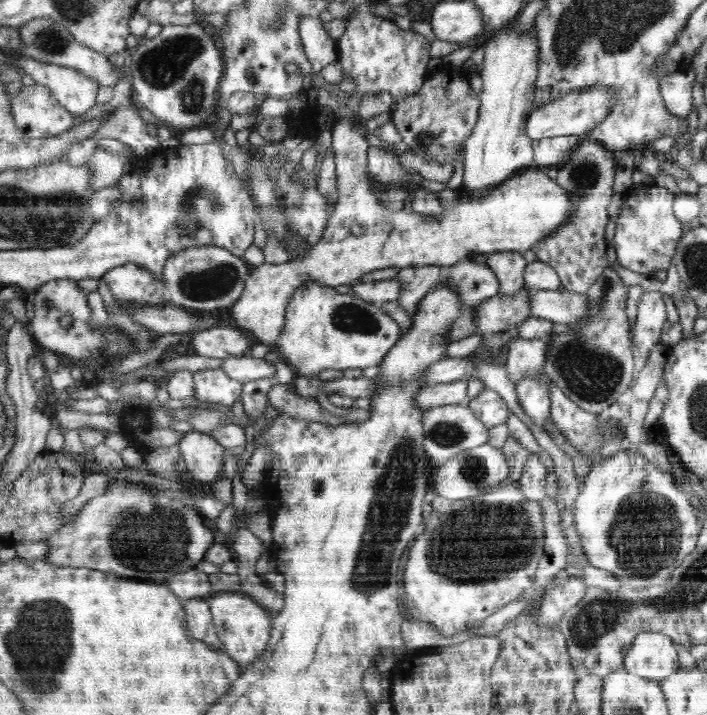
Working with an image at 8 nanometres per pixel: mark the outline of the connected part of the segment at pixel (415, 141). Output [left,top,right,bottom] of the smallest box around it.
[390,63,479,167]

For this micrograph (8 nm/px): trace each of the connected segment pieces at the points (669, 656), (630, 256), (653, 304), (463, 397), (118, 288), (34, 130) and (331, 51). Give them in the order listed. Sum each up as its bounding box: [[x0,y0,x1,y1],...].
[[623,632,678,682],[612,184,683,276],[631,291,667,360],[414,380,468,410],[102,262,168,305],[11,83,83,139],[298,16,338,73]]

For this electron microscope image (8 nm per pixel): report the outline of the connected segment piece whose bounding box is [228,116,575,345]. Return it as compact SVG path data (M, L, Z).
M346 116L336 117L330 130L339 197L322 238L314 246L310 245L308 254L300 258L289 258L284 264L264 263L262 266L252 268L243 293L228 309L231 325L250 332L254 343L278 345L280 332L286 322L285 312L290 297L301 284L308 281L336 287L341 284L351 284L356 279L362 278L363 274L390 267L404 270L407 266L438 265L446 268L467 260L472 255L487 255L504 251L524 254L527 250L534 248L538 242L554 234L575 212L572 201L568 197L568 191L564 190L564 187L560 187L556 180L550 179L544 172L530 169L521 175L515 174L498 186L483 189L480 194L467 194L459 190L457 204L453 209L445 209L440 217L422 217L414 213L414 210L399 210L398 213L390 213L369 187L372 178L367 167L367 152L371 146L368 145L358 122L349 120Z

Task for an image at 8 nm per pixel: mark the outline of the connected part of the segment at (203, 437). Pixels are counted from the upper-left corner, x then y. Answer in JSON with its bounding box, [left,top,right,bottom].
[176,430,225,484]

